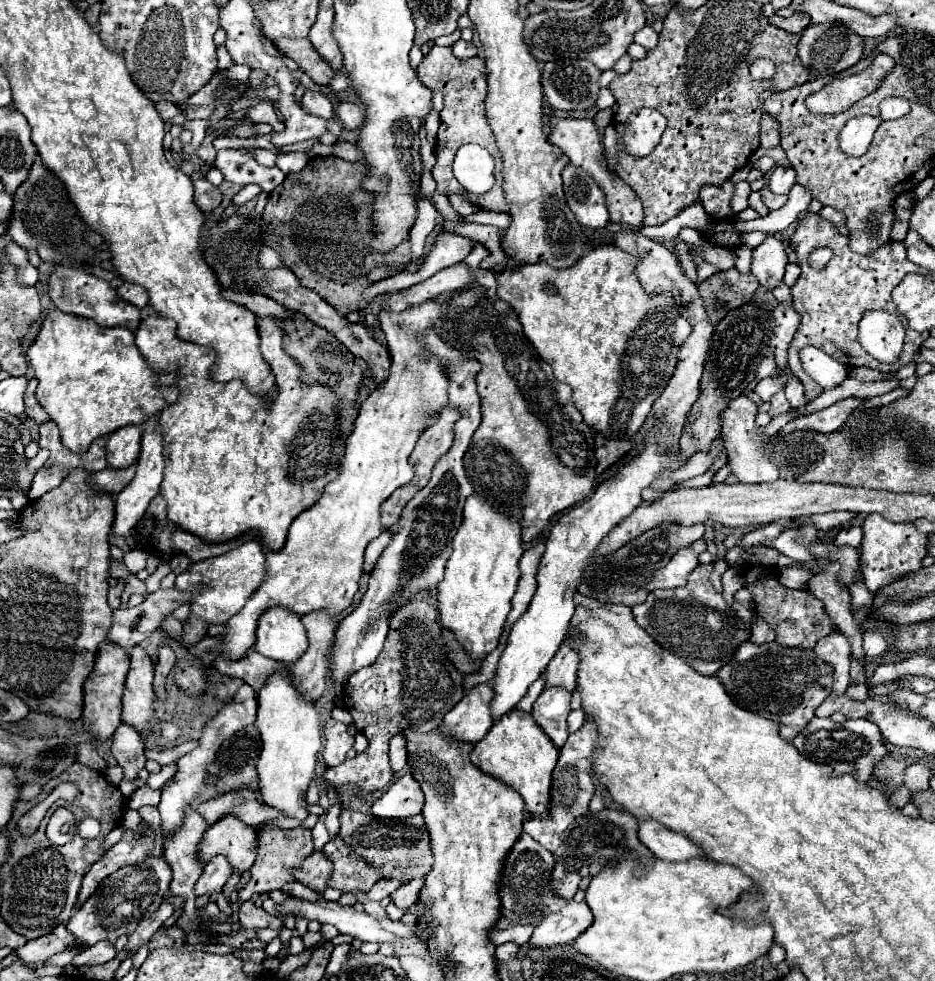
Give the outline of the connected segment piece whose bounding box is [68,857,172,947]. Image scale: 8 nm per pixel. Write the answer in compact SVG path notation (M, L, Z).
M148 857L144 863L134 867L122 867L114 875L110 875L106 881L102 881L102 887L90 899L74 911L74 915L68 921L68 931L76 935L80 943L86 947L96 945L98 941L108 939L110 943L116 943L120 935L128 935L138 927L138 923L144 919L144 915L156 911L166 897L170 889L172 871L164 857Z

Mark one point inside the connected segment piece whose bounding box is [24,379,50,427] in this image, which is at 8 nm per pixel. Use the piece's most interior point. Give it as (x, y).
(33, 410)

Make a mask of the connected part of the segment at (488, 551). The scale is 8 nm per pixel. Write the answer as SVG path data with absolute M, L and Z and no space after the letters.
M470 495L464 505L464 521L454 535L454 551L446 563L444 579L438 583L440 623L450 629L456 641L474 661L484 659L498 645L510 613L510 599L520 579L518 559L524 553L520 525L516 519L494 509L492 503Z

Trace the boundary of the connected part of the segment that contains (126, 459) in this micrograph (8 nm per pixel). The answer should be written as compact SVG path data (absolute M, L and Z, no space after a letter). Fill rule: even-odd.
M128 425L114 431L106 443L106 461L110 469L124 469L136 463L140 455L140 441L142 433L140 427Z

